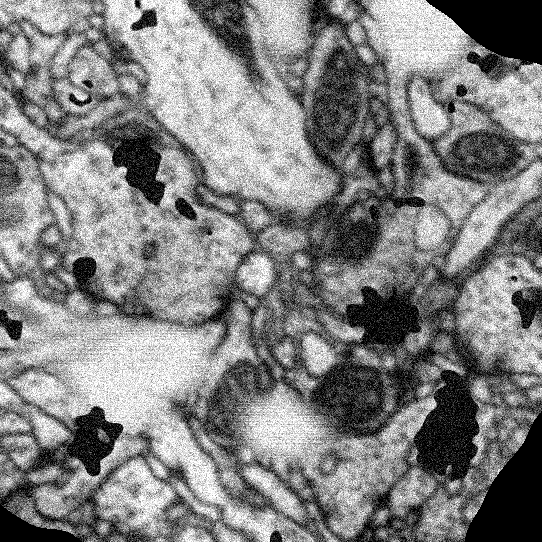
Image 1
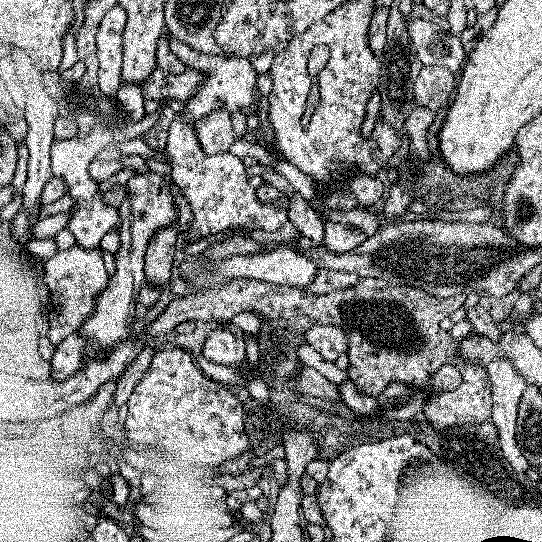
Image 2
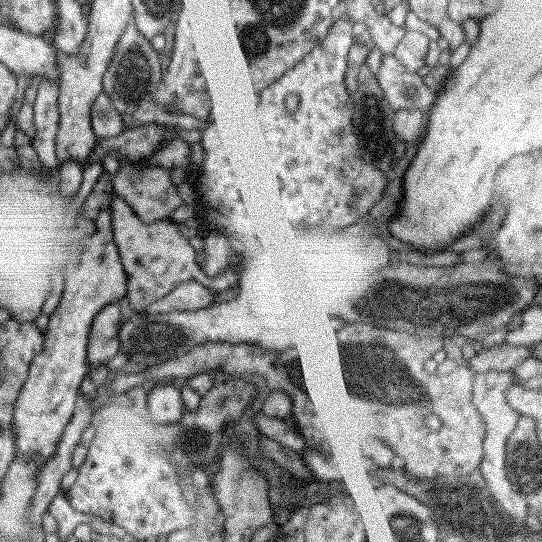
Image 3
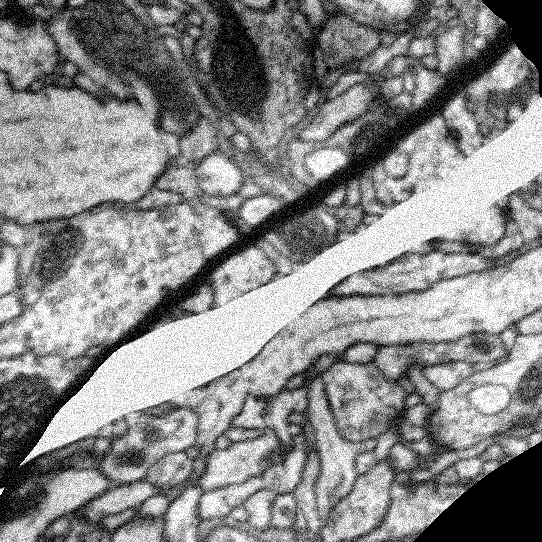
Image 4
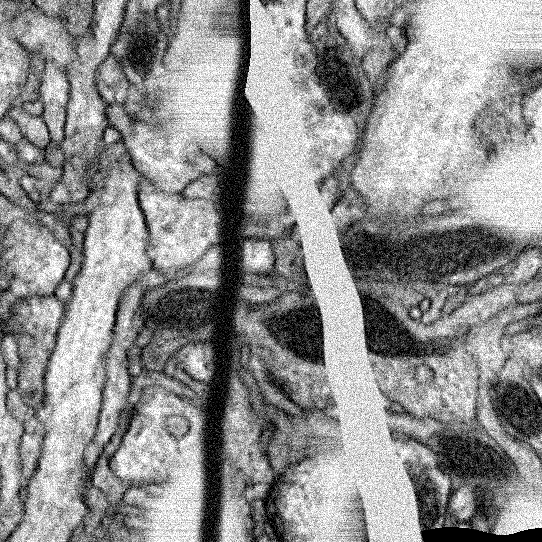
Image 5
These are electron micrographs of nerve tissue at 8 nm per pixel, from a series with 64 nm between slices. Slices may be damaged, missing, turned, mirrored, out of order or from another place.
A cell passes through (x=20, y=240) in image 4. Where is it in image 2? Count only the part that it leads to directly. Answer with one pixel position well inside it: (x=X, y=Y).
(x=434, y=85)

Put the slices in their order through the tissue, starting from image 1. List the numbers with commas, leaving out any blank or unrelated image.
1, 4, 5, 3, 2

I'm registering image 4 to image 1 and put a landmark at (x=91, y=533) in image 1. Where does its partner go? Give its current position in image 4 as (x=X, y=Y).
(x=381, y=457)

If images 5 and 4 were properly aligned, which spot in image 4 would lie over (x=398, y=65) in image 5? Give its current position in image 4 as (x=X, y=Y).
(x=10, y=213)

